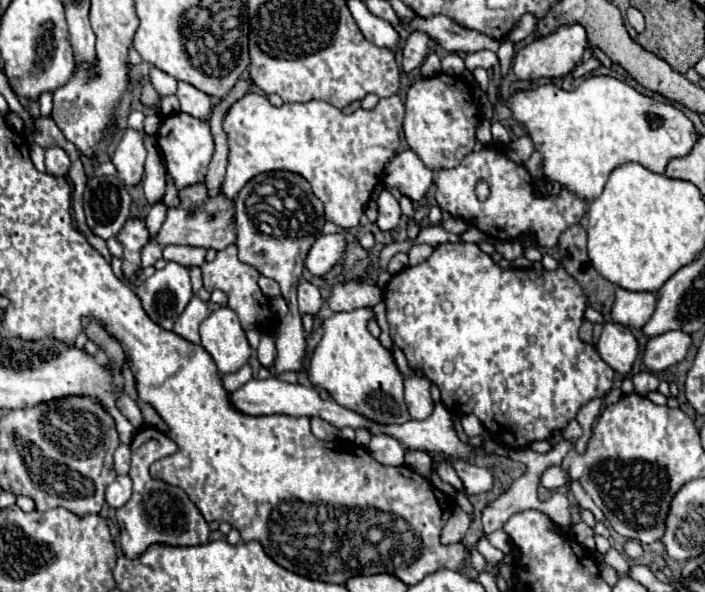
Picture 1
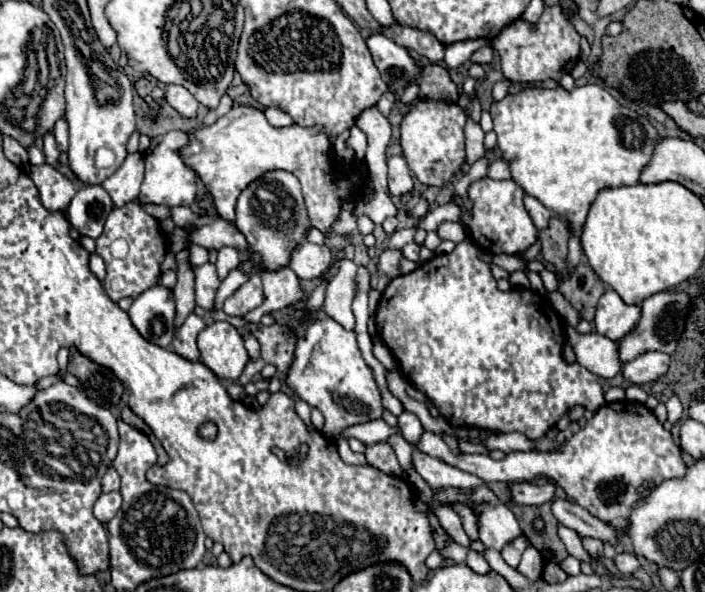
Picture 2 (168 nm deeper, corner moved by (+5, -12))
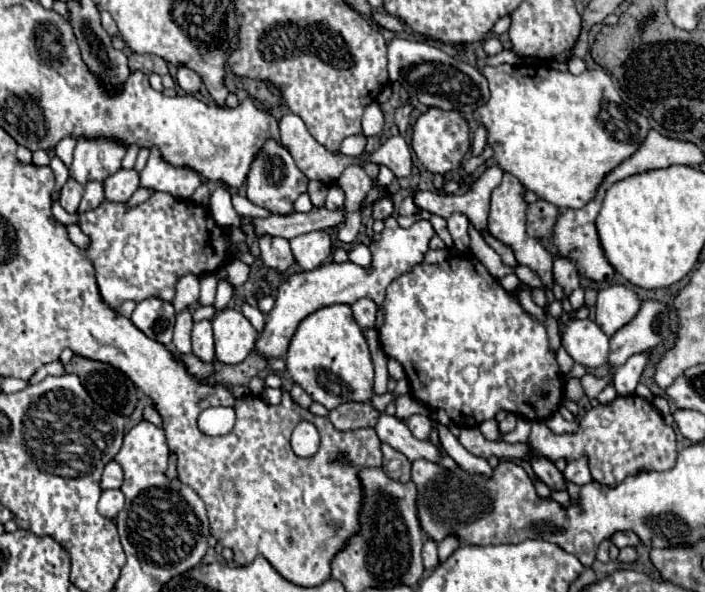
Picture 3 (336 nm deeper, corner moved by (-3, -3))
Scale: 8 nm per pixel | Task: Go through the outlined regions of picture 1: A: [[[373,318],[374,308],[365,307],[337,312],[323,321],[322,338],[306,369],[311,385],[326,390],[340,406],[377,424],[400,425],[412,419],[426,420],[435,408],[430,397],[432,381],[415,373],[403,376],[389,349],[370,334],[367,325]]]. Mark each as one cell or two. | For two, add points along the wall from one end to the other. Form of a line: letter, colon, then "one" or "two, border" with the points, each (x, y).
A: two, border (405, 377), (403, 379), (404, 401), (412, 418)

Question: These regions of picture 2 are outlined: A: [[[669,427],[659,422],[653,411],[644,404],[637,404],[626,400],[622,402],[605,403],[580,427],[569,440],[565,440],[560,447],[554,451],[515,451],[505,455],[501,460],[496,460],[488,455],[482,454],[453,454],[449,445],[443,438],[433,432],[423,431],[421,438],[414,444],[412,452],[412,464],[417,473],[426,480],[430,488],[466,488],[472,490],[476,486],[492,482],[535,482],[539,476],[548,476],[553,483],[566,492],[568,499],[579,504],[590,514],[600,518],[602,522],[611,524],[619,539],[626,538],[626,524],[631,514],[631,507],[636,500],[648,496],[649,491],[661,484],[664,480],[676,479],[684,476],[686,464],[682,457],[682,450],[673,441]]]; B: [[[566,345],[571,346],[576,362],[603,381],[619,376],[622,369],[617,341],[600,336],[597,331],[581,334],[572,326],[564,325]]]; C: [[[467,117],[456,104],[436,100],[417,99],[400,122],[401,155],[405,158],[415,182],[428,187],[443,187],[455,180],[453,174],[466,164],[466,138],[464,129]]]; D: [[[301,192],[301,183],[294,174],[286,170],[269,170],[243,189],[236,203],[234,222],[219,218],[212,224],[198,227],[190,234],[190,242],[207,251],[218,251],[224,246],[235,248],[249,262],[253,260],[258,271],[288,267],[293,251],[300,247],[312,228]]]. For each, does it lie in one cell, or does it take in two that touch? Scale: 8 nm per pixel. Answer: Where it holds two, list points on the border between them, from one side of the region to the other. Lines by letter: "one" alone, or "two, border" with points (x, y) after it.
A: two, border (414, 447), (416, 446), (430, 455), (477, 475), (484, 482)
B: one
C: one
D: two, border (233, 223), (245, 237), (249, 251), (247, 257)

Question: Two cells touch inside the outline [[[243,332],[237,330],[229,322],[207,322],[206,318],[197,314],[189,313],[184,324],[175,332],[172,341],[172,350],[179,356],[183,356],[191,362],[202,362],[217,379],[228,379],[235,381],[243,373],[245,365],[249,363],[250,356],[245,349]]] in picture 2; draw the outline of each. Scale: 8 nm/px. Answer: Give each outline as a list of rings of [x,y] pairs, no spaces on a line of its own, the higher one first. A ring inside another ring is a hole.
[[[189,313],[184,324],[175,332],[172,341],[172,350],[179,356],[183,356],[191,362],[200,361],[200,353],[197,345],[197,337],[208,324],[206,318]]]
[[[209,322],[197,337],[200,362],[217,379],[235,381],[243,373],[250,356],[245,349],[243,332],[229,322]]]

